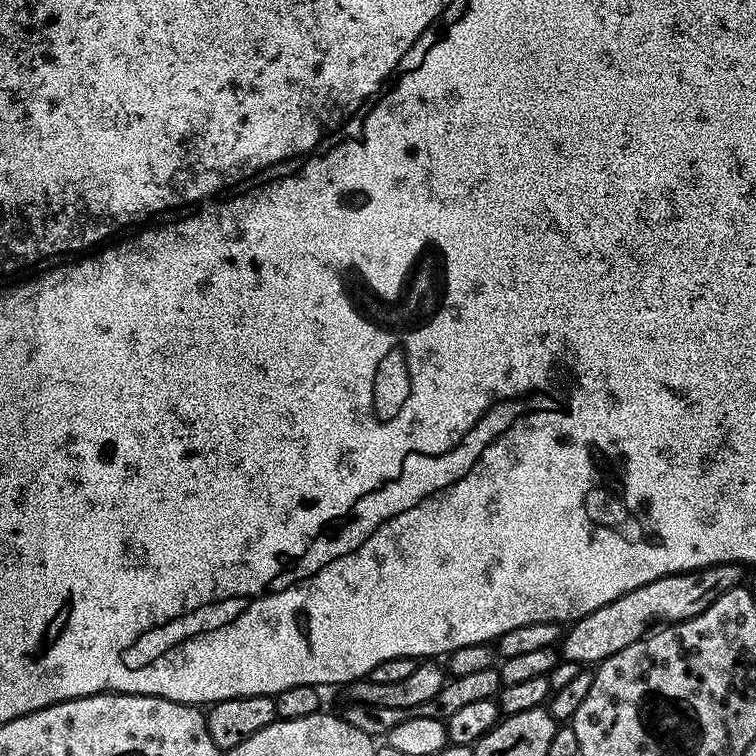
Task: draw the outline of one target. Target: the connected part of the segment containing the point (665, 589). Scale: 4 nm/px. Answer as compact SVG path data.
M715 564L699 571L678 572L674 576L663 576L654 582L646 582L646 586L638 586L622 594L617 600L603 604L581 620L571 621L570 627L562 636L563 659L581 666L599 665L601 660L610 658L618 654L618 650L626 650L626 646L641 640L653 626L689 620L692 616L702 614L702 610L710 607L721 594L741 583L740 572L742 568L739 564Z

